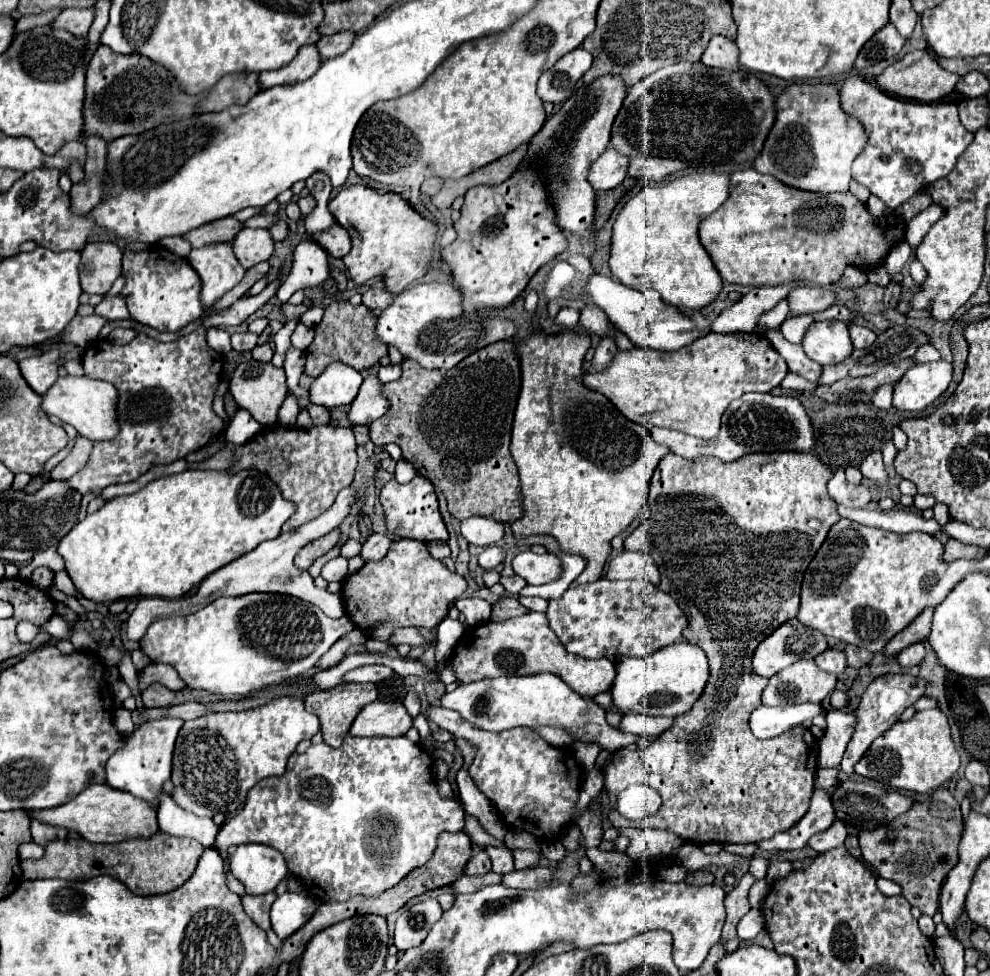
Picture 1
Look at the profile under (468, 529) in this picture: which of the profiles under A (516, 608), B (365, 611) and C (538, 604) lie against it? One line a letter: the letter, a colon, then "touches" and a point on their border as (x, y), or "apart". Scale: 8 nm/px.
A: apart
B: apart
C: apart

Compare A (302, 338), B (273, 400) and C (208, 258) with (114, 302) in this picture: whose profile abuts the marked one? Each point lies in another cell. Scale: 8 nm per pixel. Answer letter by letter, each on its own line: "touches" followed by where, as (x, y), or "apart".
A: apart
B: apart
C: apart

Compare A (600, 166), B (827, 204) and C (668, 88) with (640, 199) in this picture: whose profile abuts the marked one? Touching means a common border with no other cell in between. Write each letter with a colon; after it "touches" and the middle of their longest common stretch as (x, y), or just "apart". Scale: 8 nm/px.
A: apart
B: touches (698, 232)
C: touches (662, 181)

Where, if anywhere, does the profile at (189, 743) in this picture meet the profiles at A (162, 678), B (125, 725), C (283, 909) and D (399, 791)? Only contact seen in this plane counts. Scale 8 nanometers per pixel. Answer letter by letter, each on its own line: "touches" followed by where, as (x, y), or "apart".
A: apart
B: apart
C: apart
D: touches (259, 781)

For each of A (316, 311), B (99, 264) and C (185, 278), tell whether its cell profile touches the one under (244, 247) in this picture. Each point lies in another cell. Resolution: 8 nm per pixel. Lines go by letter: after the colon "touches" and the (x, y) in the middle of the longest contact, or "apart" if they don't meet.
A: apart
B: apart
C: apart

